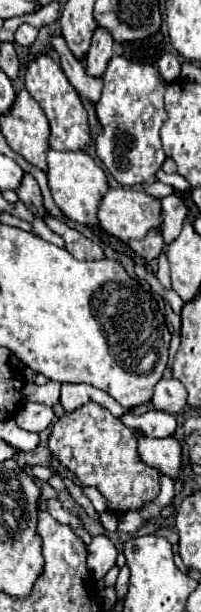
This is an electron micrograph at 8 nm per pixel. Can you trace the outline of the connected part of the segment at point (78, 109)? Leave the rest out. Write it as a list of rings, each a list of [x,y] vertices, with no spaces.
[[[47,55],[35,57],[29,63],[27,71],[25,71],[25,87],[27,87],[29,95],[41,105],[41,109],[45,111],[45,115],[49,119],[49,127],[51,127],[49,147],[51,149],[59,149],[59,151],[79,151],[79,149],[85,149],[89,139],[91,139],[87,111],[83,109],[83,103],[81,103],[77,91],[67,81],[67,77],[63,75],[61,67]]]

